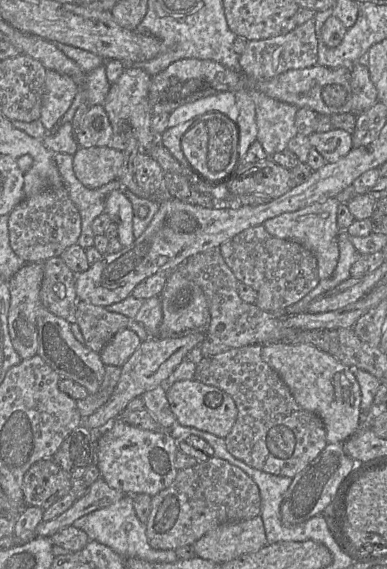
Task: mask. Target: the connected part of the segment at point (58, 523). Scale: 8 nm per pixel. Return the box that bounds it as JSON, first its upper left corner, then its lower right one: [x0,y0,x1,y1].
[16,478,126,544]

